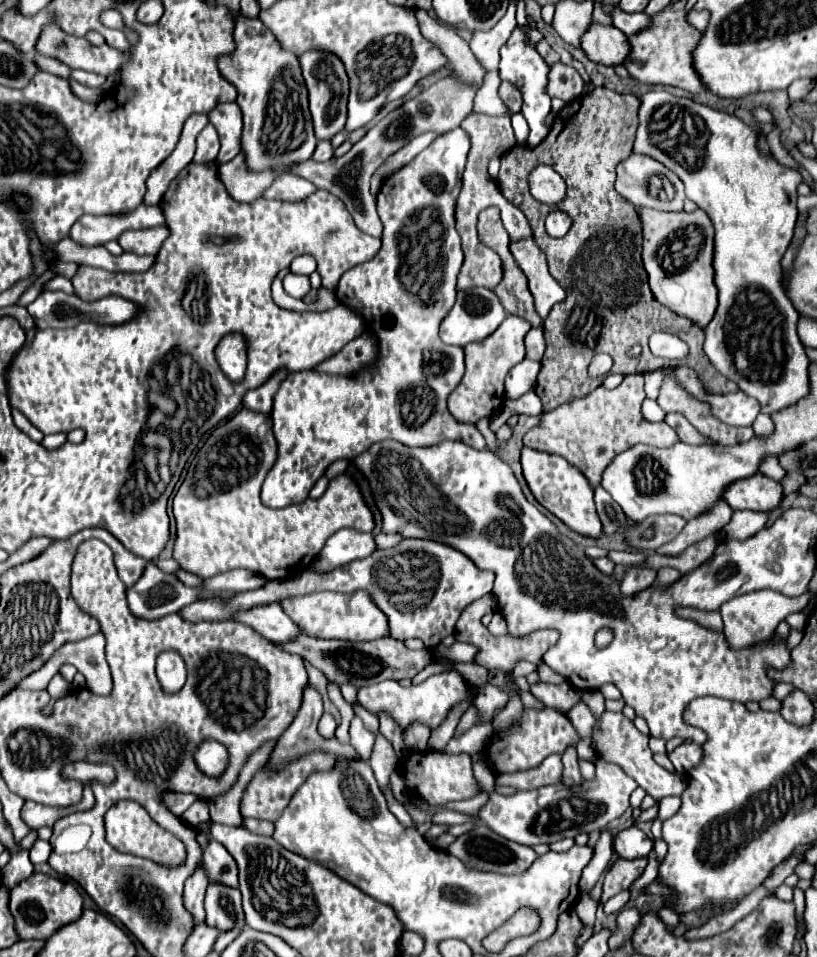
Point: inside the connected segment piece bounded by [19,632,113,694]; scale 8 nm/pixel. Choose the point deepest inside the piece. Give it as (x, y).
(88, 656)

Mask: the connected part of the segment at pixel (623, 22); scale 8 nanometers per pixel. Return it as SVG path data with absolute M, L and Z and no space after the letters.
M613 8L611 10L611 24L615 26L615 28L619 28L623 34L627 34L627 36L631 36L631 34L635 34L635 32L639 32L641 28L645 28L647 26L647 22L649 22L649 16L645 14L645 12L623 12L621 8Z

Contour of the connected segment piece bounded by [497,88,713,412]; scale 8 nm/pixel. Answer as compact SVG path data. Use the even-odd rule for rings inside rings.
M595 88L591 94L569 102L557 114L551 132L539 146L515 146L501 156L501 172L497 178L499 190L525 214L533 230L533 240L547 256L551 276L567 290L567 300L555 304L545 320L547 350L535 390L545 412L575 398L583 398L593 392L595 386L601 386L601 376L587 376L587 366L599 352L607 352L613 358L609 374L643 374L667 364L687 364L703 376L705 372L713 374L713 366L703 354L703 328L685 316L671 312L651 294L641 260L643 234L637 208L621 198L613 186L617 164L633 152L637 110L637 96ZM537 164L551 164L567 182L567 198L555 206L573 218L573 224L563 238L551 238L545 232L545 218L551 212L551 206L537 202L529 192L527 176ZM655 330L671 332L687 342L689 356L685 360L659 364L659 358L653 356L647 346L647 340ZM633 344L643 346L643 352L637 358L629 356Z

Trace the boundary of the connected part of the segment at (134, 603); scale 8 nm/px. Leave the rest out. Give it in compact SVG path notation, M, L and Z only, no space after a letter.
M147 564L143 576L127 588L129 610L139 618L161 618L193 604L199 598L197 588L187 588L173 574Z

